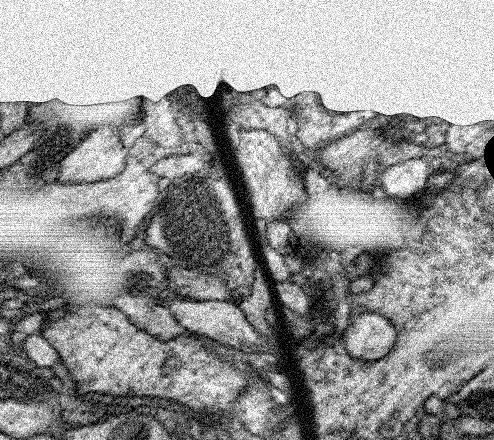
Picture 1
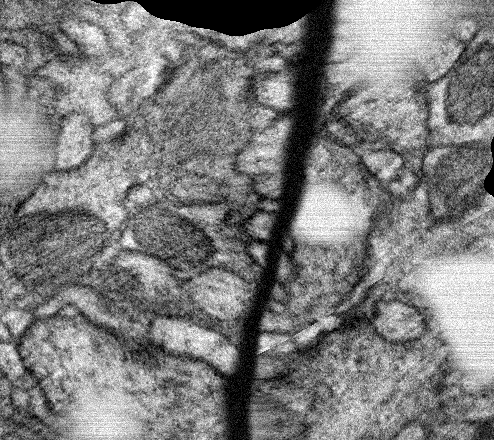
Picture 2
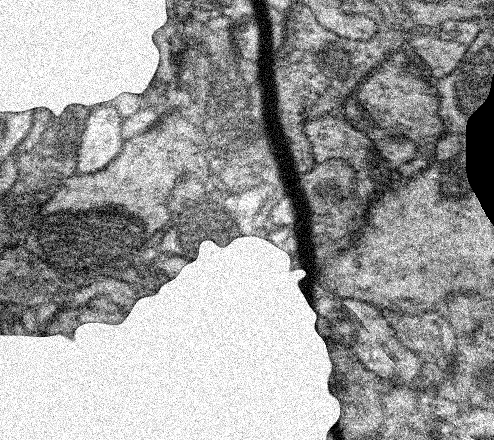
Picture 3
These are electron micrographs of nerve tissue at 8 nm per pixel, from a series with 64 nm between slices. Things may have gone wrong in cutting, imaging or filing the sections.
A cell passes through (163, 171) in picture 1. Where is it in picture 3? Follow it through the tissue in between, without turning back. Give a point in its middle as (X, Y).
(189, 190)

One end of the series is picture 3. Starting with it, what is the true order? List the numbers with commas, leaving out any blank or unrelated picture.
3, 2, 1

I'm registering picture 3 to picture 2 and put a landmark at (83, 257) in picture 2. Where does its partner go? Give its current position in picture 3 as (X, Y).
(119, 254)

